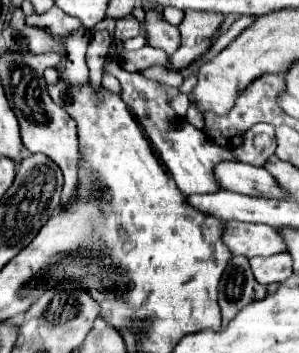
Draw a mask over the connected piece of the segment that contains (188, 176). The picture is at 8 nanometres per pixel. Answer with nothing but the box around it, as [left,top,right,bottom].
[104,57,234,195]

